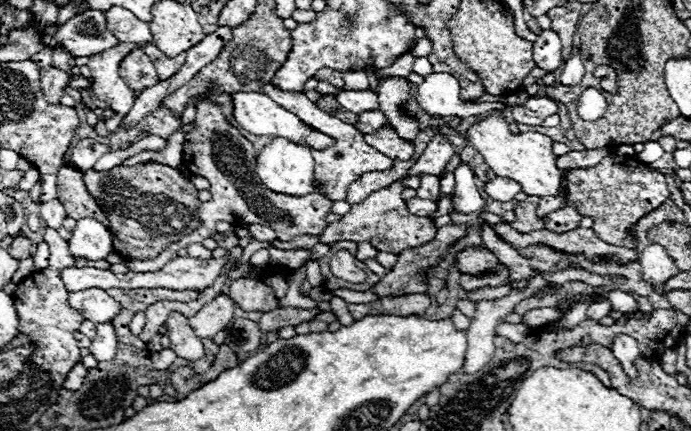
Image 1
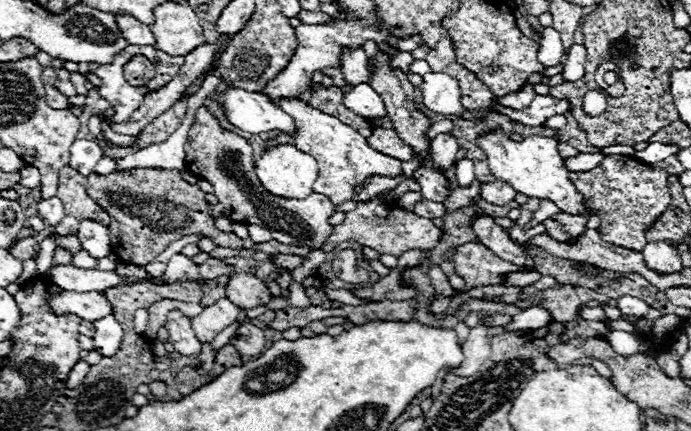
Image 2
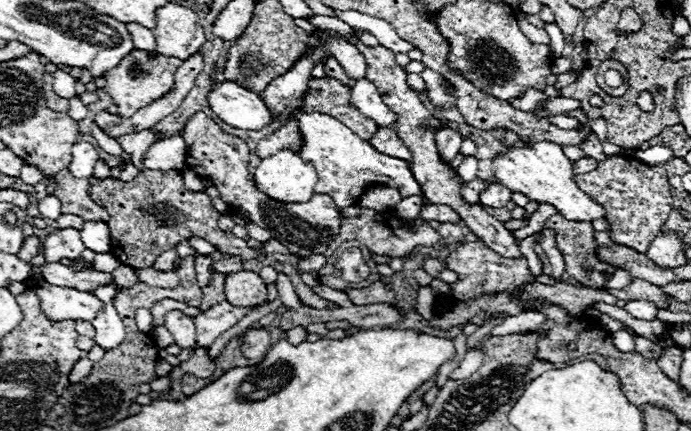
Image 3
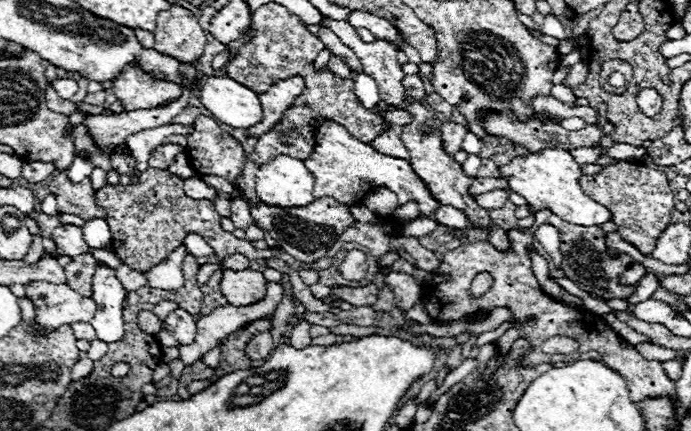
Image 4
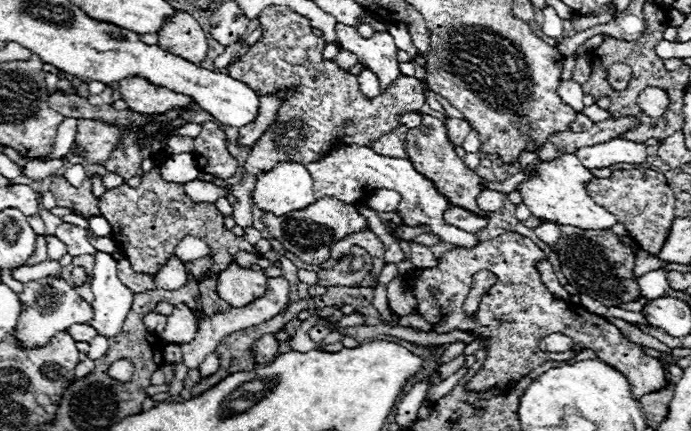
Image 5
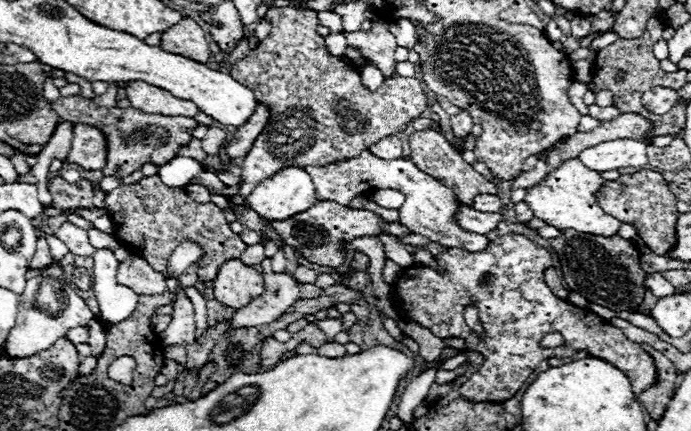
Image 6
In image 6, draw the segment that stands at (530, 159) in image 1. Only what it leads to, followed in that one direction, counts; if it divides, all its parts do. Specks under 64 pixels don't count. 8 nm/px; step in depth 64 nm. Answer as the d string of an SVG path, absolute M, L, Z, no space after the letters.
M570 160L562 164L562 168L546 176L542 184L528 188L524 202L532 208L536 218L544 220L550 226L556 226L560 230L572 228L582 234L596 234L596 236L610 238L618 234L620 222L614 216L606 214L596 202L596 192L602 188L602 184L604 184L604 178L600 176L600 172L586 168L580 160Z

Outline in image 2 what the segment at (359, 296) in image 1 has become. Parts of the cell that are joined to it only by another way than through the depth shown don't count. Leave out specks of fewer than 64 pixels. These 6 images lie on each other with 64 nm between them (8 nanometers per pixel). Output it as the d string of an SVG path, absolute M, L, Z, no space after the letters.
M322 286L322 292L328 296L328 300L342 302L342 304L360 304L360 302L366 302L366 300L356 298L356 296L354 296L350 290L330 290L330 288Z

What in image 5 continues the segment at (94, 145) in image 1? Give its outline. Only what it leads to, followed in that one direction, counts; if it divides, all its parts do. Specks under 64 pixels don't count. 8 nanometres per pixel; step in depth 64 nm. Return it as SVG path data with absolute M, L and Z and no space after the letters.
M76 164L72 166L64 173L63 176L68 180L71 185L75 187L79 187L84 179L87 177L85 169L81 164Z

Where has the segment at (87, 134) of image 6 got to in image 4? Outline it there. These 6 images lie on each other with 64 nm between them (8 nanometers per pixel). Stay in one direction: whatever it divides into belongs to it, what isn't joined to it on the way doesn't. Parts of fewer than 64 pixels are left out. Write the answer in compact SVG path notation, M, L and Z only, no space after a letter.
M182 88L182 100L174 104L166 104L166 108L152 108L150 112L134 110L114 116L88 116L84 118L84 126L88 128L94 146L102 154L110 156L112 148L120 146L130 134L170 124L172 118L178 116L188 106L188 98L190 98L190 90Z

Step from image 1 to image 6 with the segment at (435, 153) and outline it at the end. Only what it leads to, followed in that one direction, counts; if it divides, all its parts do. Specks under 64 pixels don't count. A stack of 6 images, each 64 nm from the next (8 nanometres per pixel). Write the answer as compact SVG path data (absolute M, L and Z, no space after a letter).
M462 110L460 114L456 114L456 116L450 116L450 126L452 126L452 134L456 136L456 138L464 138L464 136L468 136L470 134L470 130L472 130L472 118L470 118L470 114L466 112L466 110Z

